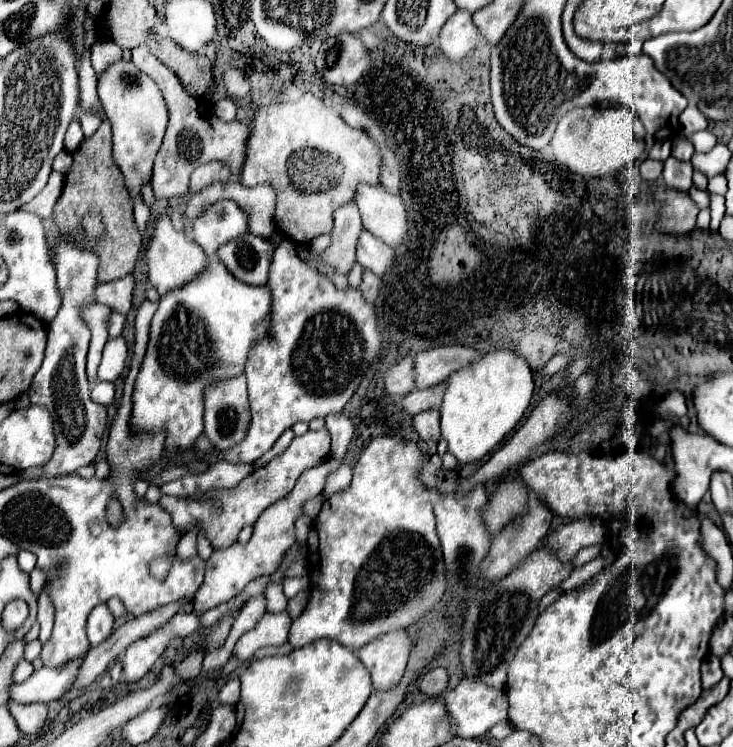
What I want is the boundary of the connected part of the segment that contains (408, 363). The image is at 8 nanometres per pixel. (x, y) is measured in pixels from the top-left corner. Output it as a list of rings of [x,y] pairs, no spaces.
[[[404,357],[400,361],[396,361],[384,377],[384,389],[390,397],[402,397],[406,395],[412,387],[414,387],[414,379],[412,379],[412,359]]]

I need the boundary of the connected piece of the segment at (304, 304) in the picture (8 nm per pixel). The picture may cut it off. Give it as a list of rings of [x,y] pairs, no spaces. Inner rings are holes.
[[[290,239],[276,247],[266,287],[272,295],[270,333],[252,345],[246,361],[252,409],[248,435],[232,449],[220,451],[202,433],[194,443],[194,451],[202,455],[220,455],[230,463],[254,463],[294,423],[340,413],[380,351],[374,307],[362,299],[358,289],[336,289],[326,275],[298,257]]]

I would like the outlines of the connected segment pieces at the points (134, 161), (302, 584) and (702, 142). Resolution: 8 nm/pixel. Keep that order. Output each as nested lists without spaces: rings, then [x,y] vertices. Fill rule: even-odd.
[[[120,59],[100,75],[98,97],[112,125],[112,139],[114,139],[112,155],[126,179],[126,189],[140,191],[142,183],[152,175],[152,163],[162,145],[162,137],[168,123],[168,113],[162,93],[146,73],[138,71],[132,63]]]
[[[307,576],[284,579],[284,595],[290,599],[300,591],[306,591],[309,588],[309,578]]]
[[[700,131],[694,135],[682,135],[686,141],[690,141],[694,145],[696,151],[710,151],[716,145],[716,135],[710,131]]]

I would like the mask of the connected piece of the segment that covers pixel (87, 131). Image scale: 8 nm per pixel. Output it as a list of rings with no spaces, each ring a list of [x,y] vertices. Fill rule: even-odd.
[[[80,109],[80,113],[78,113],[78,117],[80,117],[80,123],[82,123],[82,131],[84,131],[84,137],[86,139],[90,139],[94,133],[96,133],[96,129],[100,127],[100,117],[96,117],[94,113],[84,113],[82,109]]]

